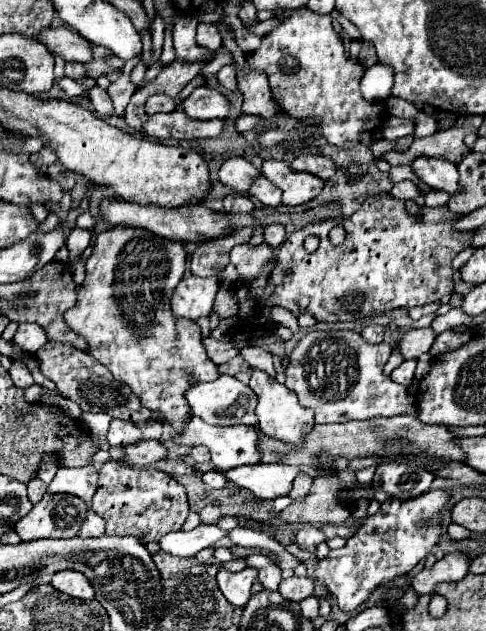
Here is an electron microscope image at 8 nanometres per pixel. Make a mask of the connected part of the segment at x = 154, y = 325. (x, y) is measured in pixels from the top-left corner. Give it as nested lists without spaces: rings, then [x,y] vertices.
[[[117,225],[115,229],[107,229],[97,235],[93,253],[87,259],[87,277],[77,293],[77,303],[65,313],[67,325],[87,339],[89,355],[103,363],[117,381],[129,385],[147,409],[159,411],[161,419],[177,431],[187,425],[189,417],[185,391],[195,383],[215,381],[219,377],[217,365],[209,361],[201,343],[203,337],[199,325],[195,321],[175,317],[169,307],[169,297],[173,295],[175,285],[183,279],[185,261],[187,253],[181,241],[163,239],[135,227]]]

